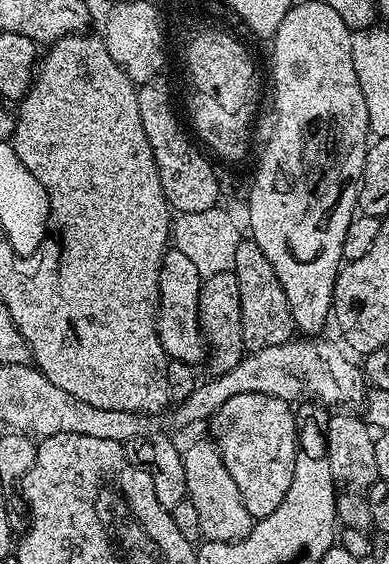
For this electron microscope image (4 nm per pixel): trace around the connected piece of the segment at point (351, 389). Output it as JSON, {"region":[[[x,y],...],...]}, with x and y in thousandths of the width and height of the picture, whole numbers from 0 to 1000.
{"region":[[[774,598],[761,605],[632,628],[614,647],[604,647],[604,654],[537,668],[530,679],[524,674],[499,690],[491,704],[452,716],[432,730],[434,750],[450,762],[465,764],[494,750],[517,750],[524,743],[527,748],[545,745],[563,718],[573,718],[573,711],[594,711],[594,704],[614,697],[686,697],[746,718],[763,718],[776,711],[823,711],[846,725],[864,723],[856,722],[864,715],[936,716],[943,706],[936,656],[920,645],[915,651],[895,637],[900,631],[869,615],[843,608],[835,598]]]}

